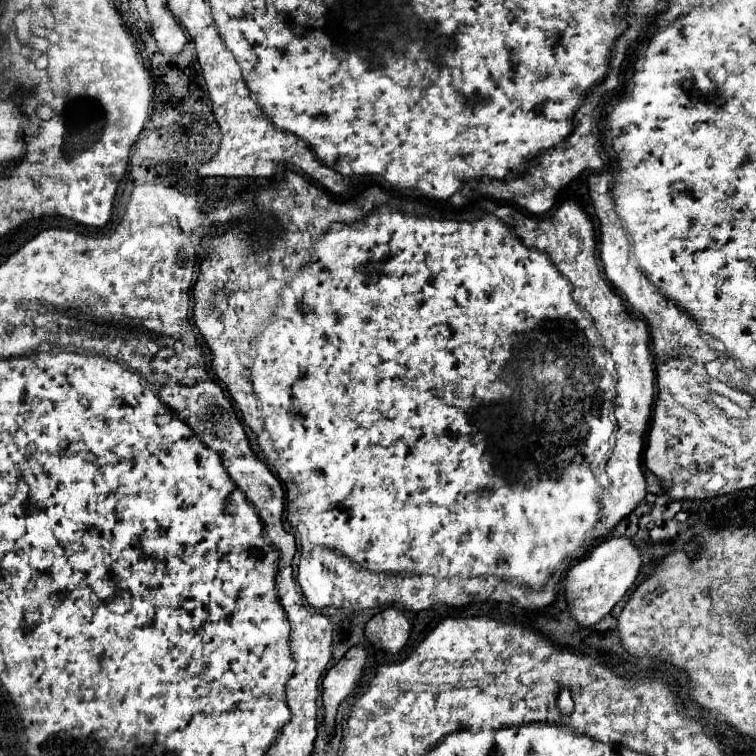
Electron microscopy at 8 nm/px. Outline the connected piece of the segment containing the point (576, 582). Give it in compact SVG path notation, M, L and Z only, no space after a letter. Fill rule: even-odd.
M612 536L602 540L588 558L580 560L576 566L570 568L564 580L564 596L568 602L570 616L580 626L592 626L600 622L628 592L628 588L636 582L636 576L640 572L642 560L634 546L634 542L626 536Z

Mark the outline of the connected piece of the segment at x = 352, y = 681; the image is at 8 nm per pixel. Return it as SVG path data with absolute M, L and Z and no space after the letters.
M354 646L324 676L322 704L324 704L324 712L326 712L324 714L324 728L326 728L328 736L334 734L334 716L336 716L338 704L354 692L354 688L362 676L364 664L366 664L364 646Z

